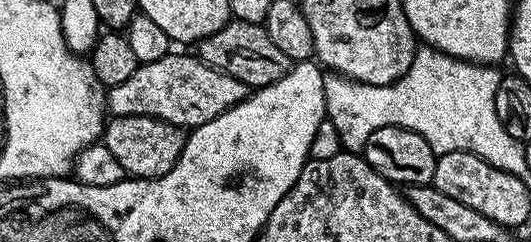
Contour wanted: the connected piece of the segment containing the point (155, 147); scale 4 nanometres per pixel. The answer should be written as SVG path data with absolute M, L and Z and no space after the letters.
M121 115L106 124L101 142L107 146L109 153L113 153L113 157L128 176L136 179L156 179L173 169L187 143L187 135L184 128L175 127L172 123L148 115Z

